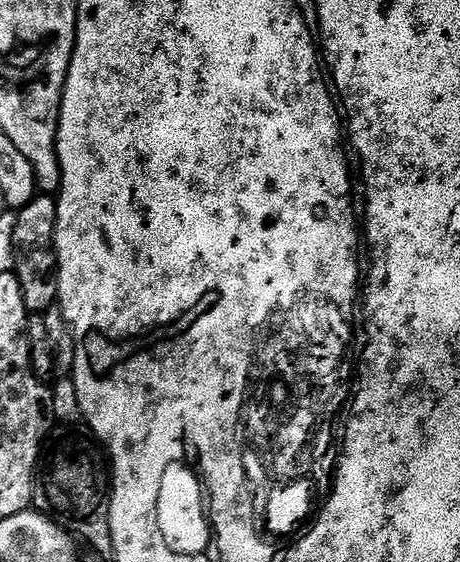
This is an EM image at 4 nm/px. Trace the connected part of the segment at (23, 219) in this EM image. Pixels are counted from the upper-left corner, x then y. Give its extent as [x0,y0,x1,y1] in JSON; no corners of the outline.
[12,194,60,314]

